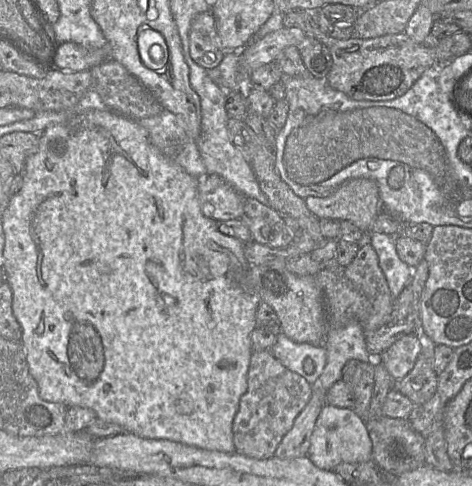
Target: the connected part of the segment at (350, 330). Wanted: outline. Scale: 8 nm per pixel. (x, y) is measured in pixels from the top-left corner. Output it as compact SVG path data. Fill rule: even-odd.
M359 320L350 321L339 329L329 329L324 341L327 364L319 378L311 385L318 398L326 398L327 391L342 379L343 368L352 359L371 362L375 367L381 363L381 355L367 350L364 329Z

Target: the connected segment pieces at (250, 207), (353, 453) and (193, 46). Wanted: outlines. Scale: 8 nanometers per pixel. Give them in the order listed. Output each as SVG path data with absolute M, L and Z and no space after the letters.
M256 199L244 200L240 217L249 228L252 240L271 248L284 248L294 241L294 236L284 223L283 216Z
M325 404L314 427L308 458L320 469L334 470L340 463L372 461L372 441L367 423L353 409Z
M211 11L198 14L190 28L190 55L205 69L214 69L222 62L226 52L220 47L216 21Z

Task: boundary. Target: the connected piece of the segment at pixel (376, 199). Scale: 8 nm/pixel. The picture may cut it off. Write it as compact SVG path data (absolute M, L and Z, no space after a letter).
M355 178L341 184L327 197L305 198L307 208L319 219L348 220L364 233L371 233L372 223L381 210L381 201L377 183L366 178Z

